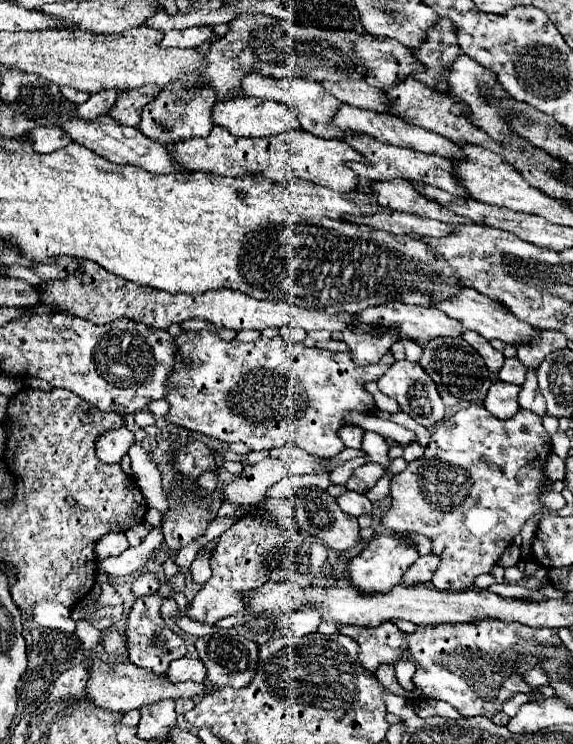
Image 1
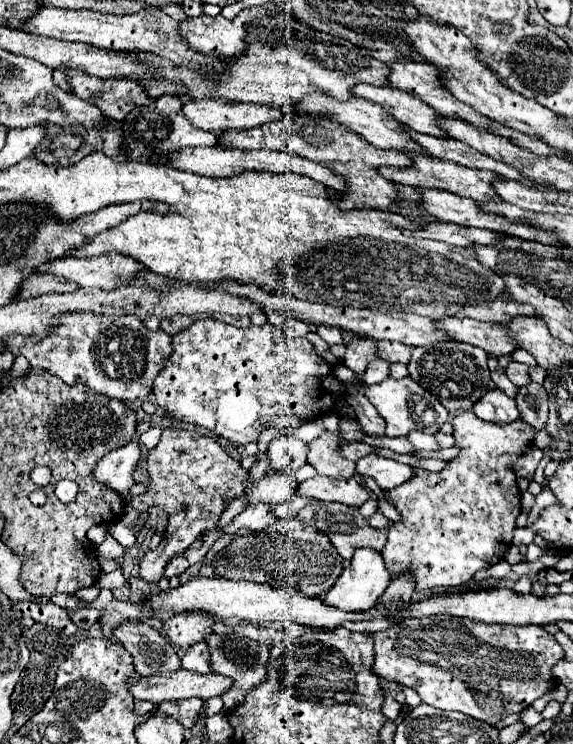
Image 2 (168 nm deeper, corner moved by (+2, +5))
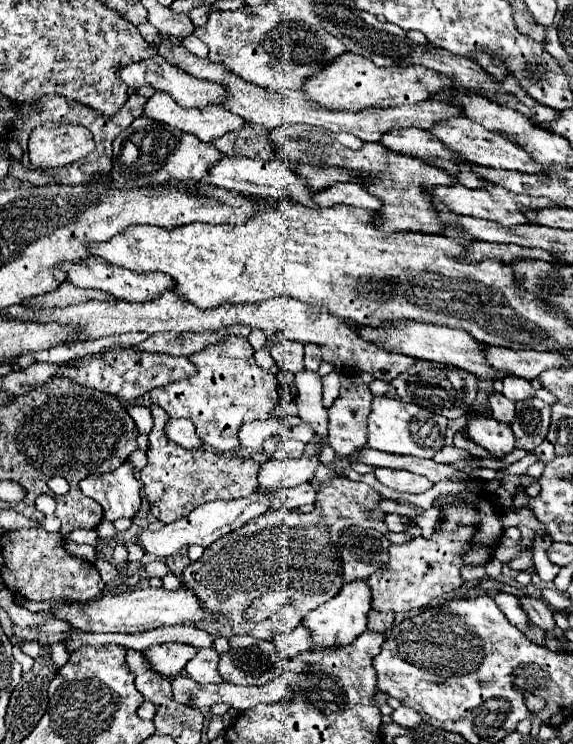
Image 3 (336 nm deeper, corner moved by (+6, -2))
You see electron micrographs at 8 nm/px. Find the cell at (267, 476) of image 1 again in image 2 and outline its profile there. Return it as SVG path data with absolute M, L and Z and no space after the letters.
M280 436L270 442L268 458L274 470L296 470L306 464L308 444L294 436Z

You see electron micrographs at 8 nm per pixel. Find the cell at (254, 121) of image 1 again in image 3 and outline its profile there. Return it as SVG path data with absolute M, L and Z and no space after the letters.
M154 93L148 99L142 115L192 133L200 141L212 141L216 137L222 137L224 133L232 133L246 125L244 117L236 117L220 105L208 105L204 109L186 109L174 103L172 97L166 93Z

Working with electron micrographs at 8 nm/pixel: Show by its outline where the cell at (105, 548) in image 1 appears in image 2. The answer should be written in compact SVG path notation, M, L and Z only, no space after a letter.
M116 522L116 524L110 526L110 530L112 530L112 536L118 540L120 546L124 546L124 548L132 548L132 546L136 544L136 534L134 534L130 528L126 528L124 524Z

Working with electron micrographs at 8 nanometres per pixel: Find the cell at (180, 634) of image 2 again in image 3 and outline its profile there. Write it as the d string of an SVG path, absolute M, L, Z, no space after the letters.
M162 643L162 645L152 645L144 651L152 669L166 677L176 677L196 653L198 649L186 643Z

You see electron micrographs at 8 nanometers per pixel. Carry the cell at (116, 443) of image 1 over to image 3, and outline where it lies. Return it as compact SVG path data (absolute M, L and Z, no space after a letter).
M130 461L112 473L82 479L80 489L84 495L102 505L108 521L116 521L118 517L134 517L140 507L140 481L136 479Z

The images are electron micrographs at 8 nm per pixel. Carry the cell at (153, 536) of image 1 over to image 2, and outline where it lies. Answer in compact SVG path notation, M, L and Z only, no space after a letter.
M106 536L104 538L104 542L98 546L98 554L100 556L104 556L104 558L112 558L112 560L118 560L122 554L124 554L126 550L116 542L116 538L114 536Z

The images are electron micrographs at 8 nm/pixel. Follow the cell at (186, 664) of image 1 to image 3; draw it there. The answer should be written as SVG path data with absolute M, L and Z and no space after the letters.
M206 647L206 649L198 649L196 657L190 659L184 669L186 669L188 677L198 683L222 683L224 679L220 677L216 665L218 665L216 649Z

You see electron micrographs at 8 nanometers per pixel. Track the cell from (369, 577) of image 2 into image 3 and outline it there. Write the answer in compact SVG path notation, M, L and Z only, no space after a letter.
M354 581L354 583L344 583L340 593L320 605L318 609L310 611L304 617L304 625L314 633L314 649L318 647L334 647L334 645L346 645L352 643L354 637L366 631L368 623L368 611L372 607L372 591L368 591L366 581Z

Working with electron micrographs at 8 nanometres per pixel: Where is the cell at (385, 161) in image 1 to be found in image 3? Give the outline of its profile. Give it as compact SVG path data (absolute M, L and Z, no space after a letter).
M488 183L486 189L468 189L464 185L440 185L436 189L428 189L428 195L432 195L436 201L444 203L450 211L460 213L460 215L472 215L472 217L484 217L484 219L492 219L498 221L502 225L518 225L518 223L526 223L524 217L524 209L544 209L544 207L556 207L556 203L552 203L550 199L544 197L528 197L528 195L516 195L504 187L496 187L492 183Z

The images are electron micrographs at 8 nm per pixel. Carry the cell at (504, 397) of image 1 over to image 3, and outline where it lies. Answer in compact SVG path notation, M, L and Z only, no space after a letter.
M478 413L468 421L466 429L472 441L488 449L494 457L502 457L514 449L514 437L510 425L496 421L494 417Z

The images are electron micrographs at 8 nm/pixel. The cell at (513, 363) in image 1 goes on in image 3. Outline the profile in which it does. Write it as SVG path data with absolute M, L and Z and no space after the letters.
M508 375L504 379L504 389L502 393L512 399L512 401L520 401L520 399L528 399L528 397L534 397L534 389L530 385L530 381L524 381L522 377L516 377L516 375Z

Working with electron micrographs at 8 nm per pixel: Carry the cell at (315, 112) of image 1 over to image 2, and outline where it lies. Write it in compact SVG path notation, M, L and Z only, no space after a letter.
M308 94L308 98L304 98L304 102L298 102L298 110L302 114L324 114L328 112L334 120L338 120L340 124L352 128L356 134L360 134L364 140L368 140L370 144L374 144L376 148L388 148L388 150L412 150L412 152L422 152L422 146L416 144L404 130L404 126L392 116L388 114L388 110L384 110L382 106L368 102L368 100L360 100L360 98L352 98L348 102L336 102L332 96L328 94Z

